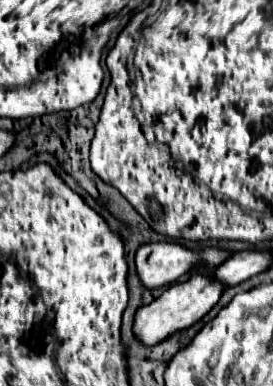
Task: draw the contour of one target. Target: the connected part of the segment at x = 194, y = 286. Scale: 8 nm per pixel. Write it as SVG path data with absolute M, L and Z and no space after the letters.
M193 274L187 282L179 282L167 288L151 304L143 304L143 308L135 312L133 332L139 336L141 344L147 344L147 346L159 344L159 340L165 340L167 336L199 322L219 302L221 292L223 292L223 286L217 284L213 278L209 278L207 274Z

